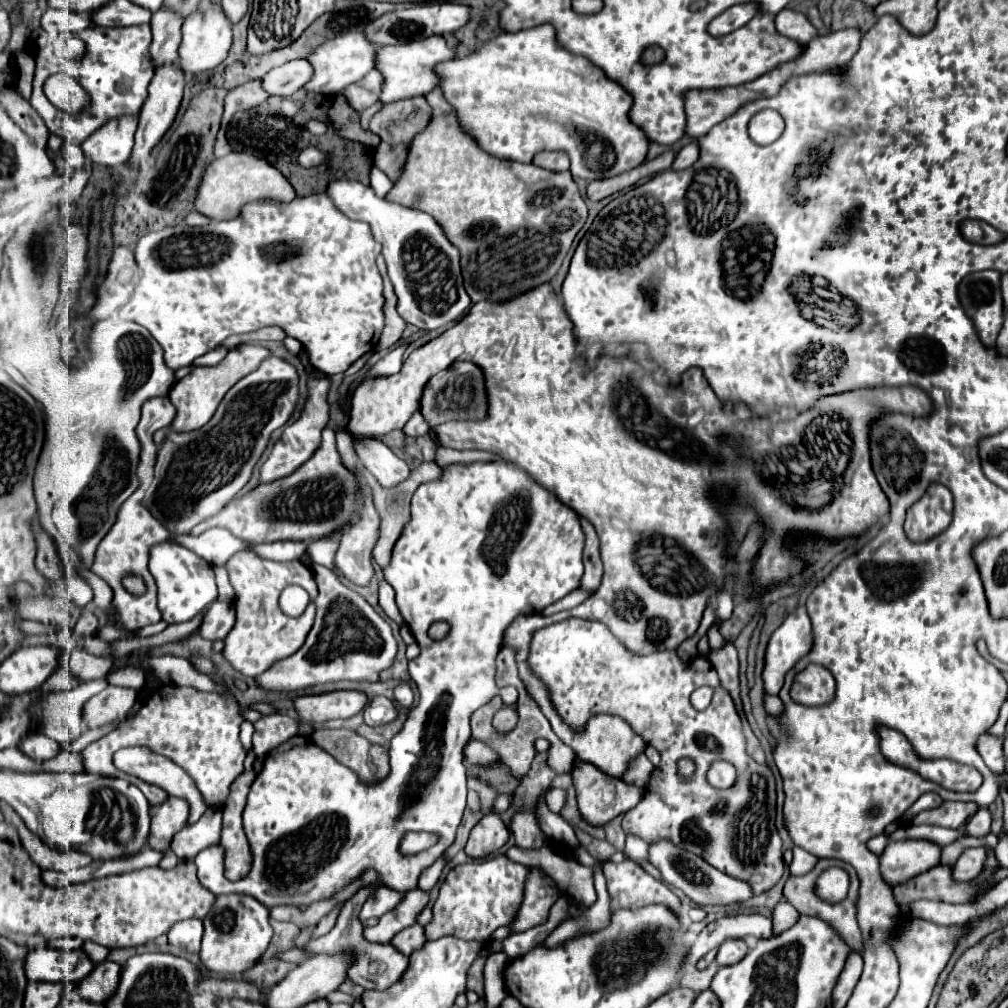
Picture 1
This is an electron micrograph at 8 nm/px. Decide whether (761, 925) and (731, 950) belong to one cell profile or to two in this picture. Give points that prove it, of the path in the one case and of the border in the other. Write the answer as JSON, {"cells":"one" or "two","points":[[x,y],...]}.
{"cells":"two","points":[[717,950],[717,948],[720,945],[724,944],[724,941],[732,940],[733,938],[746,940]]}

